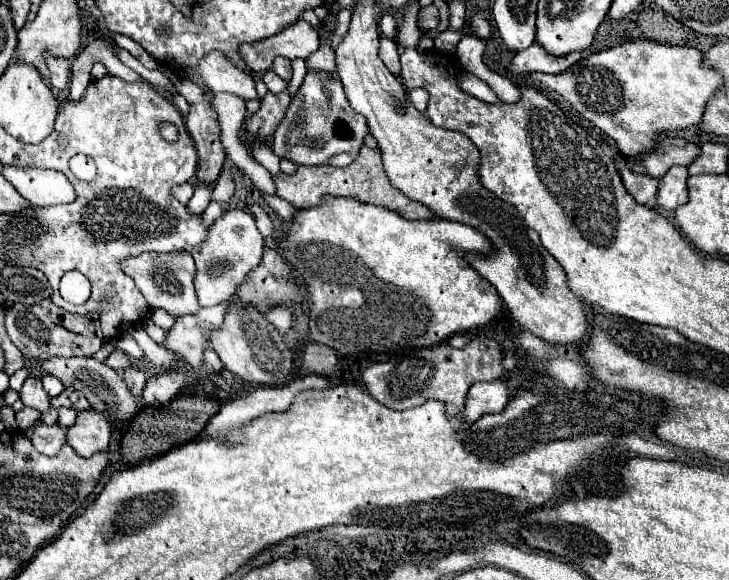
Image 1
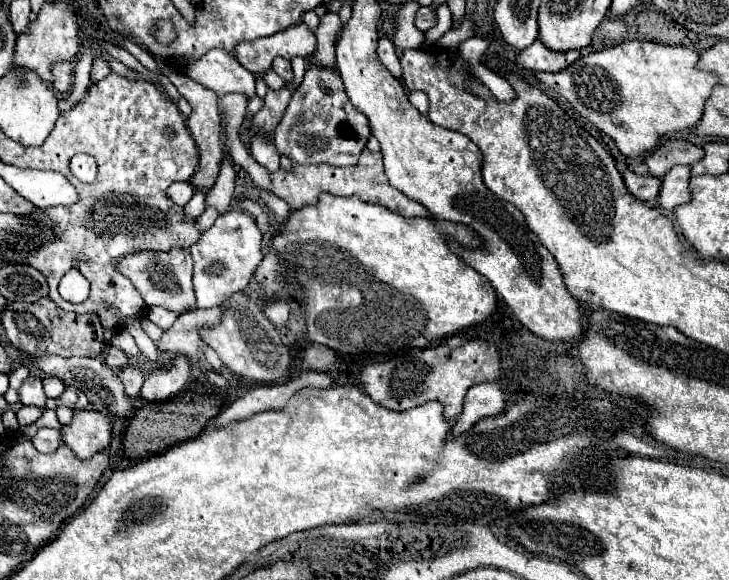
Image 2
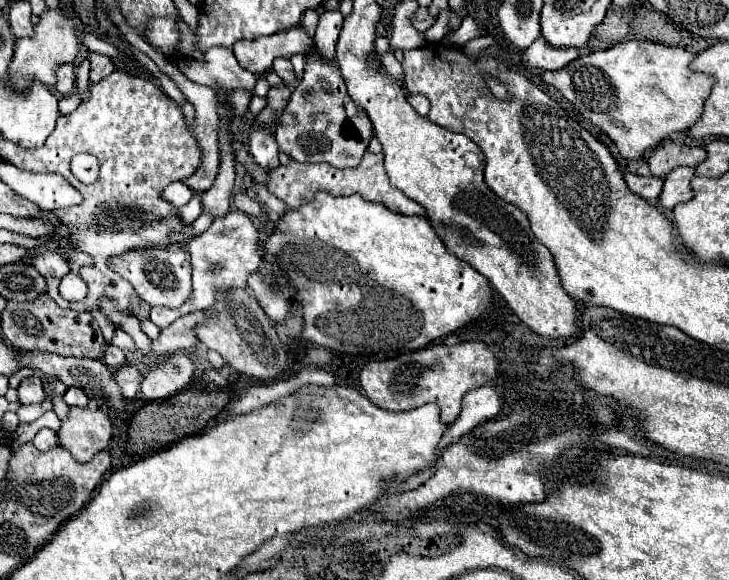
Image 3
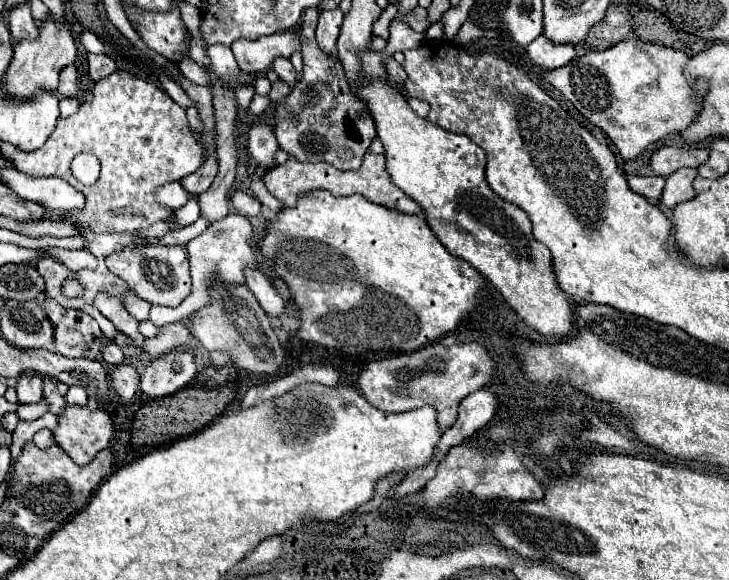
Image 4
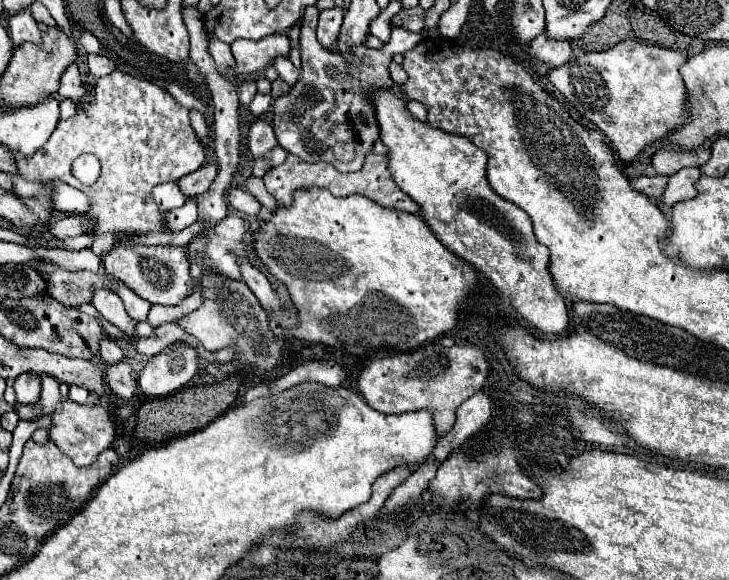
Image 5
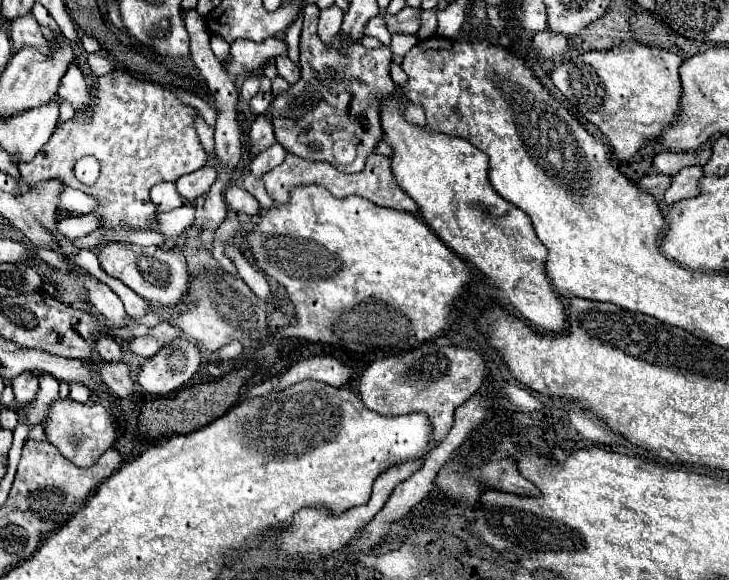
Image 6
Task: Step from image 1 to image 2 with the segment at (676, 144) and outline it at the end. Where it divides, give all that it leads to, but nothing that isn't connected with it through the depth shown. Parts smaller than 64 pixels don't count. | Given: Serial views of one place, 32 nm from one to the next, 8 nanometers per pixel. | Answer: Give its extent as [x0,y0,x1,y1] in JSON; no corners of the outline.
[646,140,704,178]

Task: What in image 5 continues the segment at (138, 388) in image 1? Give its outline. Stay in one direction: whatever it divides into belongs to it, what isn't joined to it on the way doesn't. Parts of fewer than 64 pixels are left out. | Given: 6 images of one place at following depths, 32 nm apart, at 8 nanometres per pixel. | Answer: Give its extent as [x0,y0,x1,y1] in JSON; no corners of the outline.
[104,362,138,400]

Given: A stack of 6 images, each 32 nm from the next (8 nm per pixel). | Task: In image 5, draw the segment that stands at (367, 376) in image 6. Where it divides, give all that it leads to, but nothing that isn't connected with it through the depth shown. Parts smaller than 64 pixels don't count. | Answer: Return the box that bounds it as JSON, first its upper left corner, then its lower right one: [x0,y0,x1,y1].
[358,342,488,438]

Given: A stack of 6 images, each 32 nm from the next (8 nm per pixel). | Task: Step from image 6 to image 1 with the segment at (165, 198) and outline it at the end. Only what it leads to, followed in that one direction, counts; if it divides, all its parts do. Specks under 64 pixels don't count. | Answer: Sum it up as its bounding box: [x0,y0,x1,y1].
[172,182,194,204]

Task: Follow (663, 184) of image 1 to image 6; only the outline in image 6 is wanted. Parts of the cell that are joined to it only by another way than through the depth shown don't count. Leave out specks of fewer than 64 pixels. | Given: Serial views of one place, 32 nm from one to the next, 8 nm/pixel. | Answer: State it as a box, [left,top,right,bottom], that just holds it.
[664,166,704,204]

